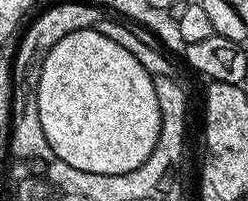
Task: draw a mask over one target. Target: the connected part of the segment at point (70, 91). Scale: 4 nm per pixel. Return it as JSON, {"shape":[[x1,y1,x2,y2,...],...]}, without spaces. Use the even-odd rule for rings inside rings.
{"shape":[[97,28,73,31,47,52,46,59,42,62,42,75,39,76,38,106,43,133,53,149,54,159,66,162,71,165,71,167,82,169,85,172,95,172,96,174,131,172,135,168,144,166,147,159,151,156,155,144,159,140,161,113,159,112,159,100,155,97,155,84,153,83,152,74,149,74,147,69,143,68,142,64,140,64,139,60,137,60,131,52,127,52,127,50,123,48,122,45,117,44,115,40,109,40,107,36,101,35]]}

